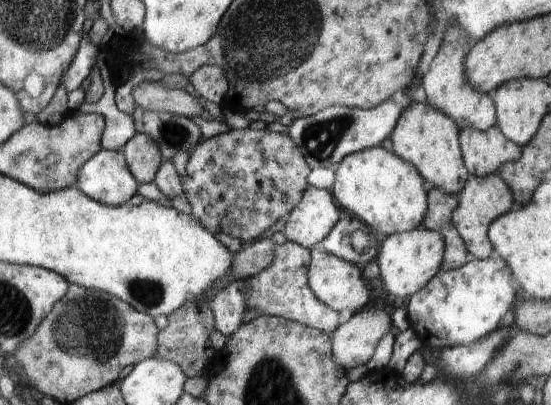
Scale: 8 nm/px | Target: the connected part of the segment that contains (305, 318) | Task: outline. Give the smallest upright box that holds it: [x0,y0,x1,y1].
[245,242,341,335]

